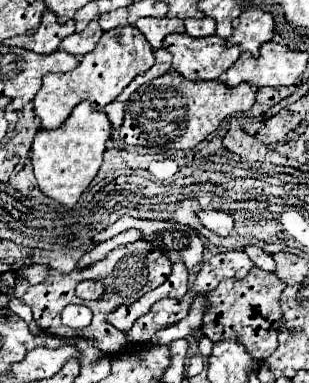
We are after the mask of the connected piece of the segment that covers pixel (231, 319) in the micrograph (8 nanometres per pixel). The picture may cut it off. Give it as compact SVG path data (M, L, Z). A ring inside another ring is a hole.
M258 267L248 271L244 279L220 281L218 287L206 297L210 301L210 309L202 317L202 333L214 343L220 339L236 339L256 361L264 361L276 351L278 345L278 327L282 321L282 309L278 301L284 289L286 283L278 279L276 273L262 271Z

